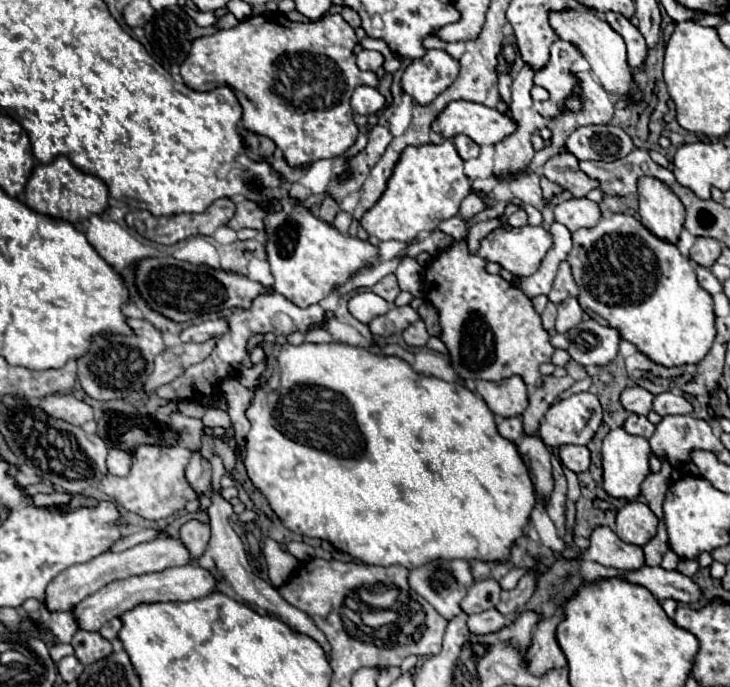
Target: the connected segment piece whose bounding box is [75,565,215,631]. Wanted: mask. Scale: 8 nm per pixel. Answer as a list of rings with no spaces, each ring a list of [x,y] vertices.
[[[183,565],[183,567],[171,567],[161,573],[147,573],[147,575],[137,575],[121,581],[113,581],[99,589],[97,593],[89,595],[85,601],[81,601],[75,607],[75,617],[79,621],[81,629],[87,631],[99,631],[109,619],[119,617],[127,613],[129,609],[141,605],[141,603],[159,603],[159,601],[191,601],[205,597],[215,591],[215,579],[211,577],[209,571],[201,569],[199,565]]]

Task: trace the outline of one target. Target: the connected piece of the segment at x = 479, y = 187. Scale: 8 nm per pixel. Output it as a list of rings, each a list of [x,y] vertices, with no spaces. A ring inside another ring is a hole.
[[[491,175],[491,177],[487,177],[487,179],[477,179],[477,181],[473,181],[473,189],[475,191],[479,191],[483,197],[485,195],[489,195],[491,193],[491,189],[497,185],[497,179]]]

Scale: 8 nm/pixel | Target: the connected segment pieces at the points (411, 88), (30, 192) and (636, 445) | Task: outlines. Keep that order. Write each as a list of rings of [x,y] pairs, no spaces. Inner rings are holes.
[[[429,49],[421,59],[407,65],[401,77],[401,87],[419,105],[429,105],[443,93],[459,73],[459,61],[441,49]]]
[[[55,157],[51,163],[37,163],[27,185],[25,185],[25,205],[51,219],[61,219],[77,223],[91,215],[101,215],[107,209],[109,191],[107,185],[83,171],[79,171],[67,157]]]
[[[617,427],[607,433],[603,439],[603,489],[613,495],[613,497],[625,497],[625,499],[635,499],[639,497],[639,487],[643,479],[649,473],[649,441],[645,437],[629,435],[623,427]]]

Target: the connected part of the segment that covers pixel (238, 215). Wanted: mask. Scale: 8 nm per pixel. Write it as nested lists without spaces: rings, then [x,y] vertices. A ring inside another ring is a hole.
[[[235,201],[235,215],[227,221],[227,227],[231,227],[233,231],[251,227],[251,229],[263,229],[263,219],[265,219],[265,211],[261,207],[257,207],[257,203],[253,201]]]

